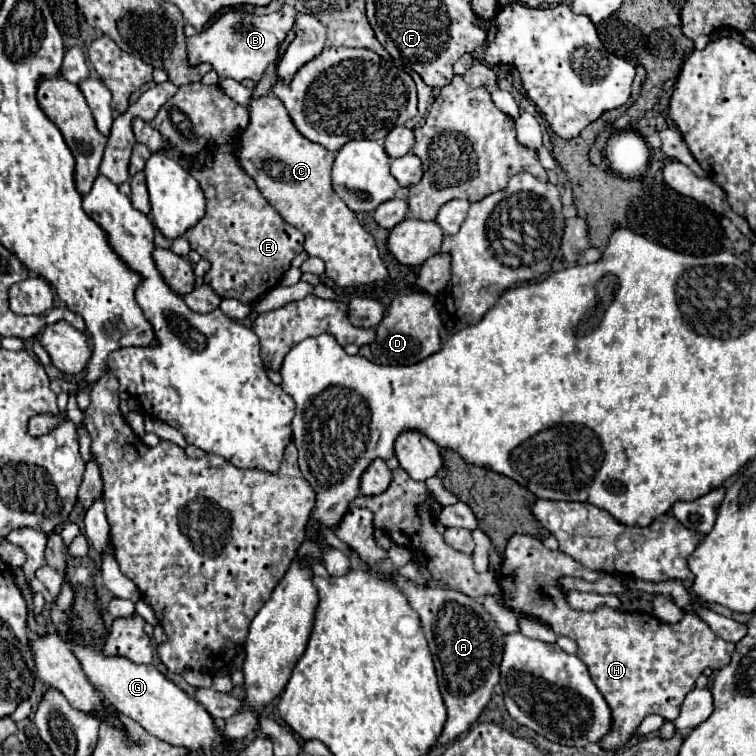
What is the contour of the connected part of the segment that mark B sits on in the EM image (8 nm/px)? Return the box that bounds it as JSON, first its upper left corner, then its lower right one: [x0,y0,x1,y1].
[187,5,297,81]

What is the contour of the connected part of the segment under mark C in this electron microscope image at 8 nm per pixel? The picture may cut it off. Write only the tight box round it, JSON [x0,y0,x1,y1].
[237,97,387,287]

